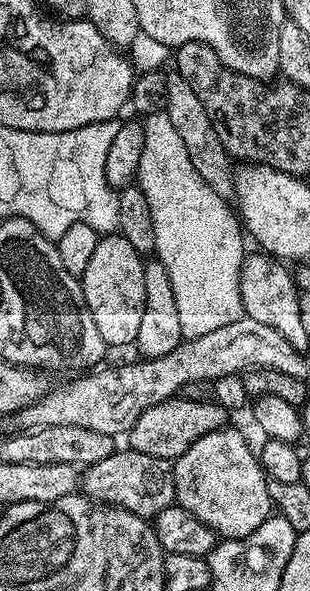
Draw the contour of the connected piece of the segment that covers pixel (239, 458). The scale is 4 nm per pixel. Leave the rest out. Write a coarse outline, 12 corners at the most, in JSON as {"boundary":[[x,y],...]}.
{"boundary":[[220,428],[173,462],[175,502],[220,539],[273,514],[246,436]]}

